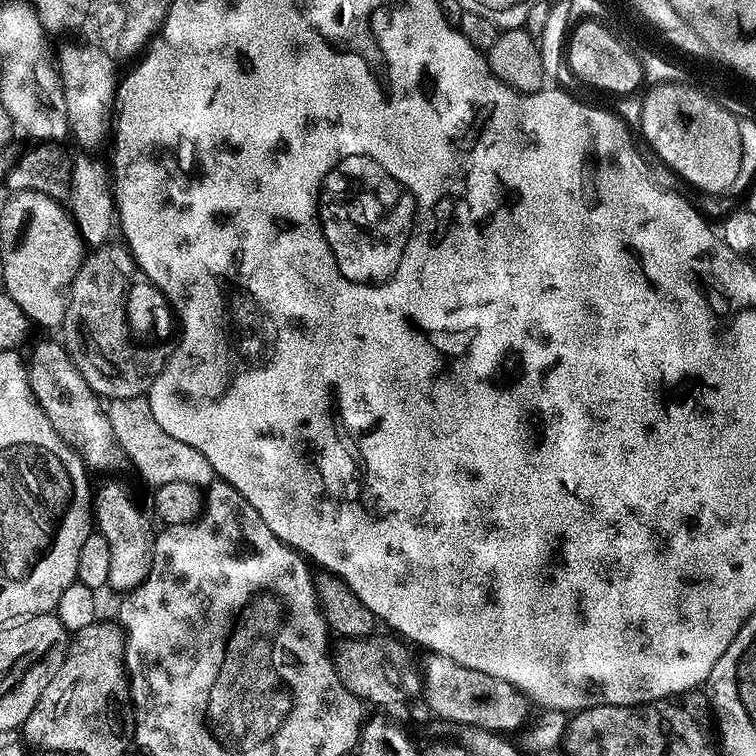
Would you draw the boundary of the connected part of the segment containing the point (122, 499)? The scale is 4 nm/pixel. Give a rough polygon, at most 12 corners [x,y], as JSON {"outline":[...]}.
{"outline":[[118,484],[94,496],[111,591],[150,574],[154,528]]}

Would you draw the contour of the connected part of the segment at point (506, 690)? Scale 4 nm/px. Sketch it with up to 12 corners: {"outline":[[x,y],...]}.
{"outline":[[437,652],[422,660],[433,717],[505,733],[530,701]]}

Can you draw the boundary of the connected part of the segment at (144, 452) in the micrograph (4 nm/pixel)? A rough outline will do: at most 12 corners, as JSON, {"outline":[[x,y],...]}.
{"outline":[[145,395],[109,401],[115,438],[153,487],[207,486],[198,450],[154,419]]}

